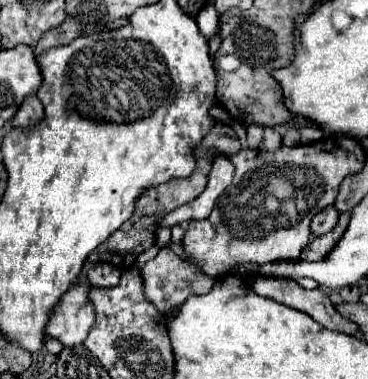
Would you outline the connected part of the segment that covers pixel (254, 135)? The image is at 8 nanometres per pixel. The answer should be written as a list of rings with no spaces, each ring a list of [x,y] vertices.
[[[250,124],[246,134],[248,134],[248,148],[258,148],[260,142],[262,142],[262,126]]]

